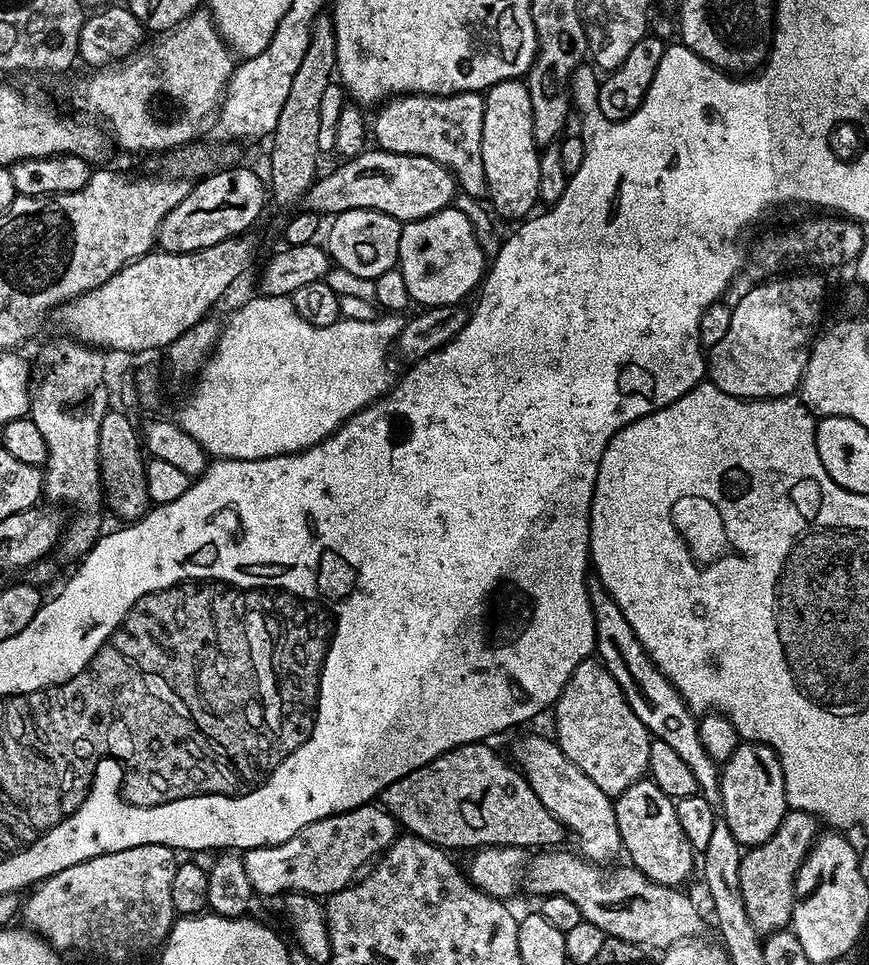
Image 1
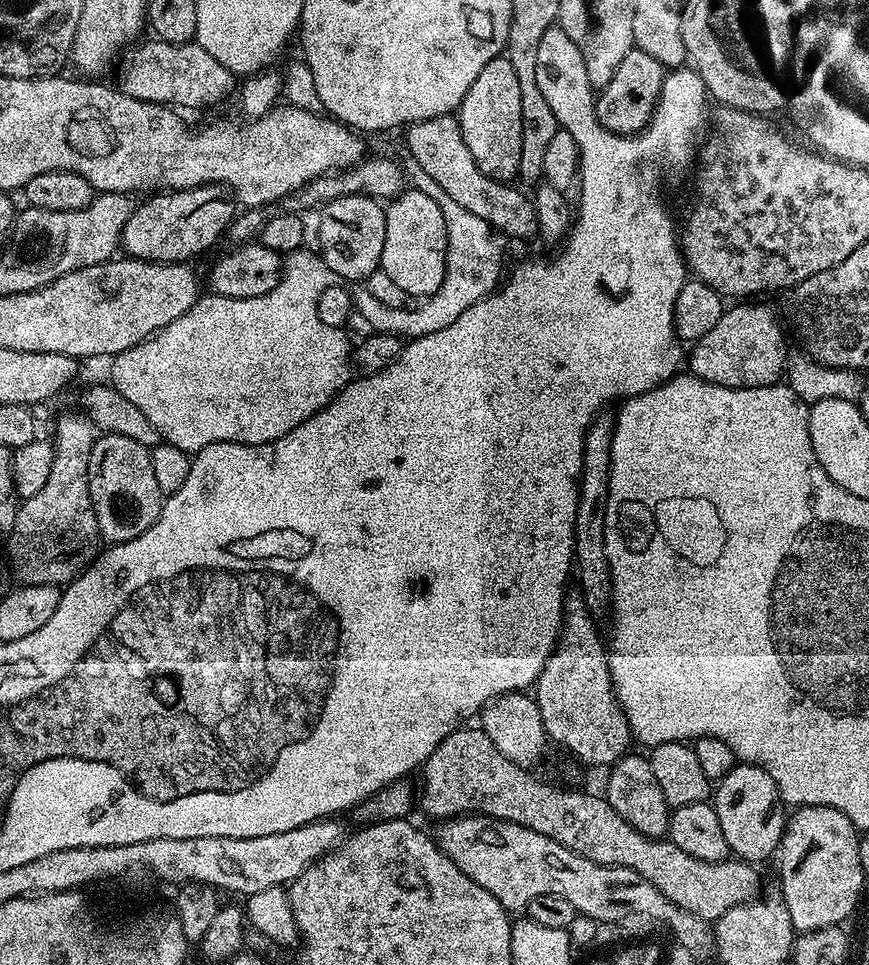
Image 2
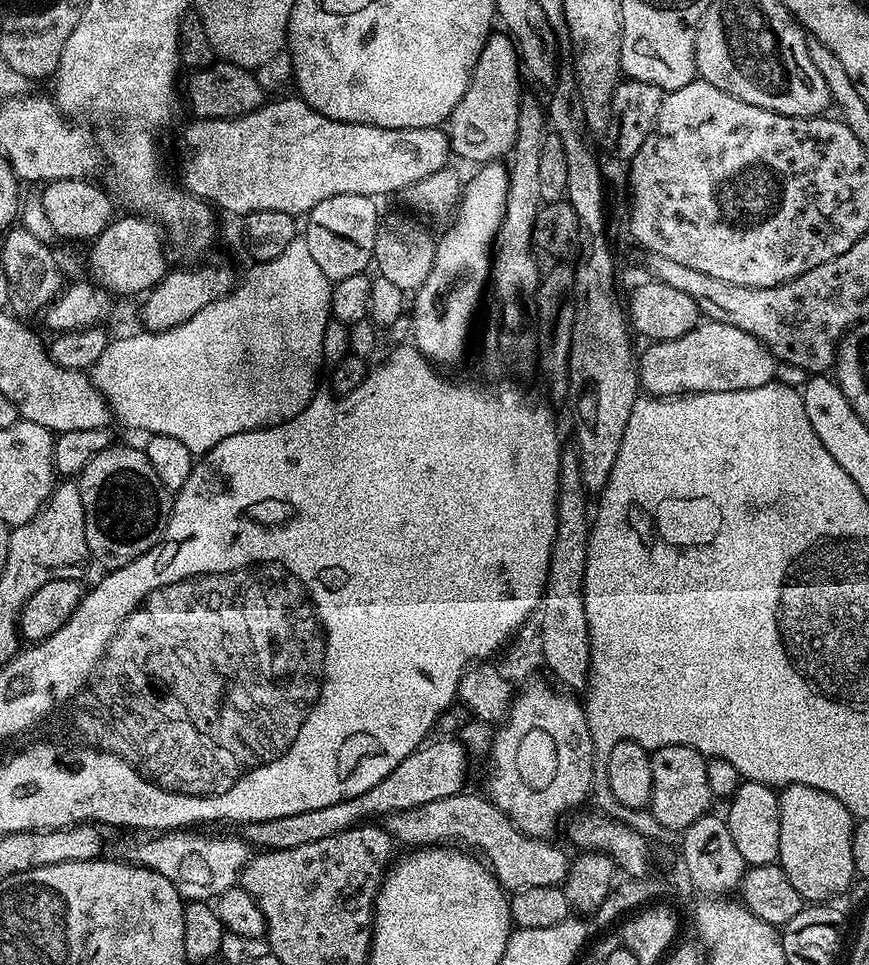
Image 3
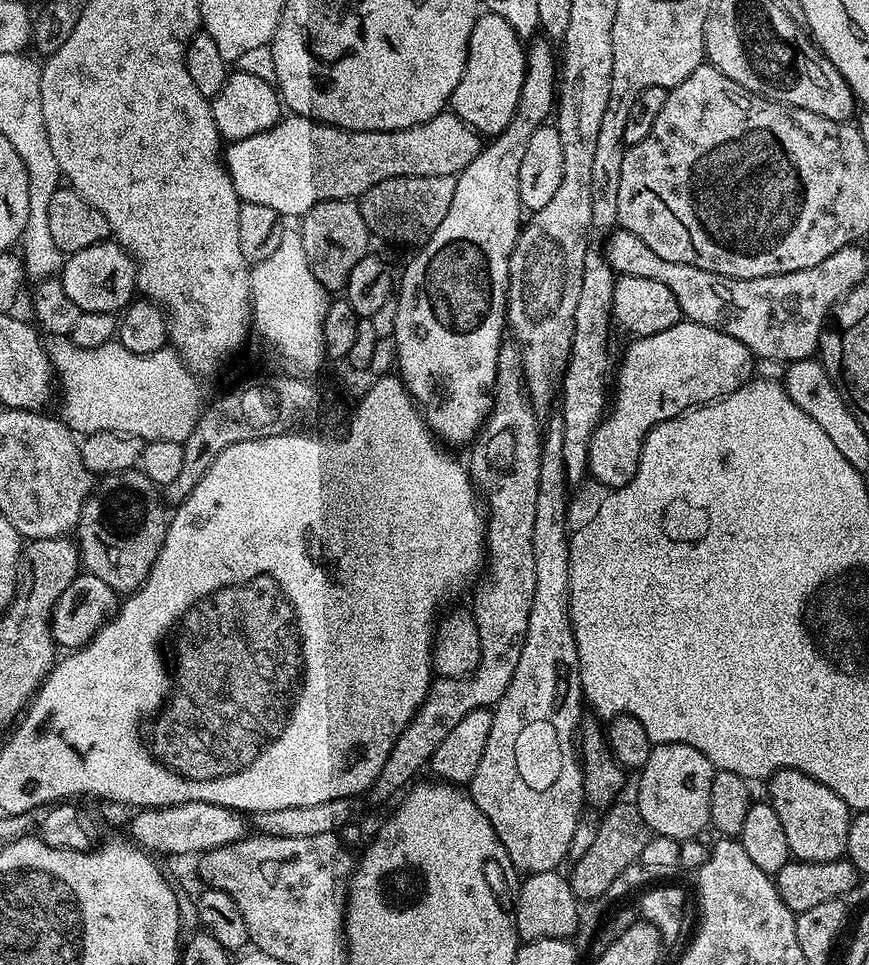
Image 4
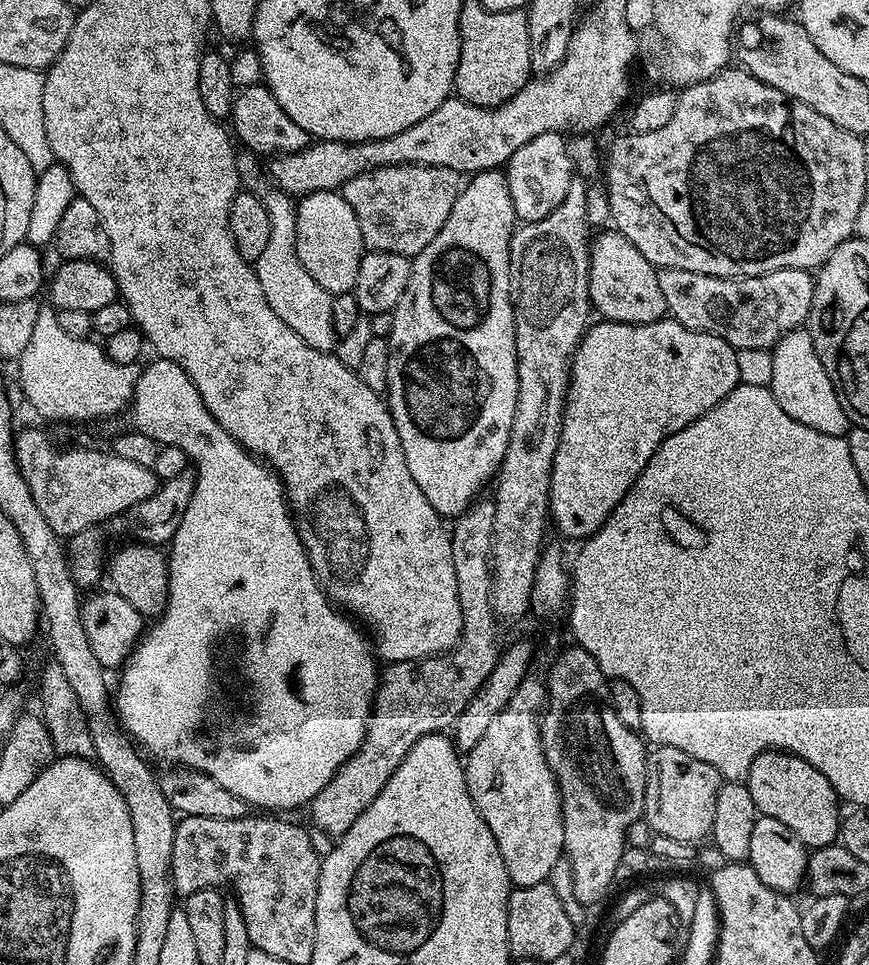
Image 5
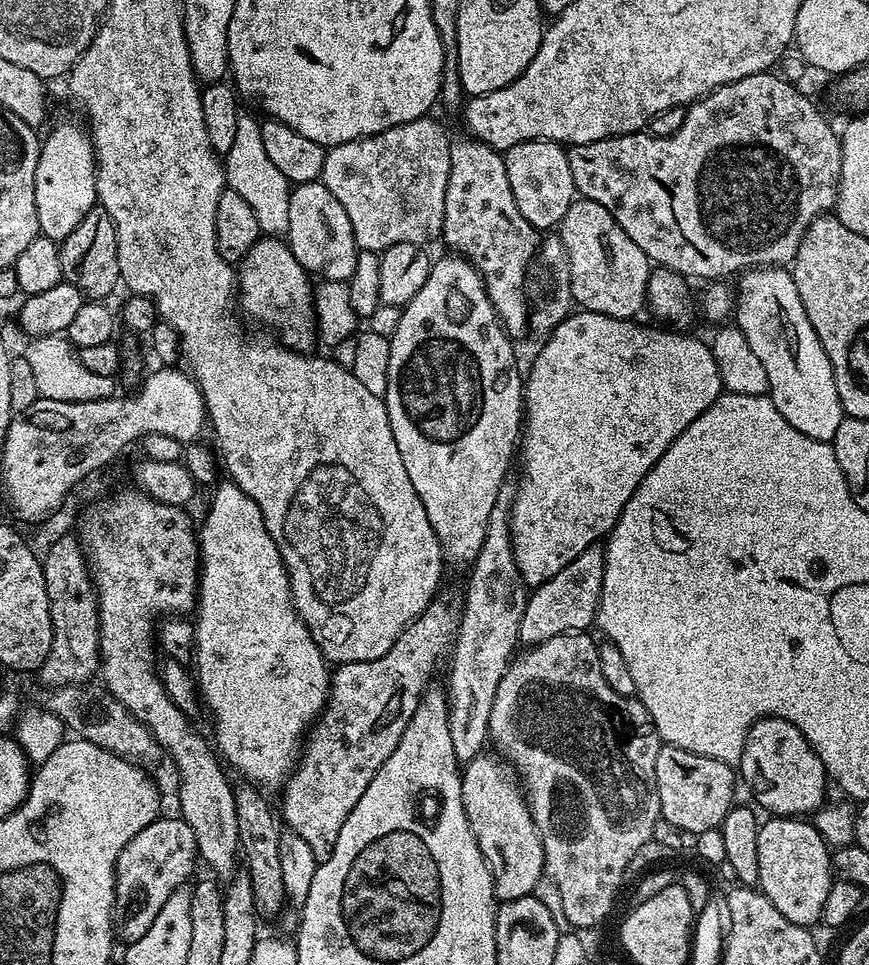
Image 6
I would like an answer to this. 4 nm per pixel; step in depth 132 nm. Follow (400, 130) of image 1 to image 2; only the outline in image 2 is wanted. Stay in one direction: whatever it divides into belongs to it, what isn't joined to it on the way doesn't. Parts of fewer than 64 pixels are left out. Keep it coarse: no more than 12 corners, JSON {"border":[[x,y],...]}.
{"border":[[455,115],[407,125],[404,144],[454,201],[513,241],[531,199],[478,170]]}

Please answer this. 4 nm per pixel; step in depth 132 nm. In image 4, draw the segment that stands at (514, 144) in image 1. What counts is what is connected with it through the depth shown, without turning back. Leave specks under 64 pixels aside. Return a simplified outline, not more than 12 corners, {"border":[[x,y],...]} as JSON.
{"border":[[489,11],[450,108],[481,137],[514,118],[525,41]]}

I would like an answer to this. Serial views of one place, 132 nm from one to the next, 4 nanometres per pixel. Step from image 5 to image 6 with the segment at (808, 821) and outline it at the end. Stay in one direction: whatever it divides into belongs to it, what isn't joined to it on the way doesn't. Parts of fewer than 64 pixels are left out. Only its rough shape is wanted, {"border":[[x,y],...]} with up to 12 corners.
{"border":[[763,716],[738,765],[776,818],[826,804],[830,777],[794,722]]}

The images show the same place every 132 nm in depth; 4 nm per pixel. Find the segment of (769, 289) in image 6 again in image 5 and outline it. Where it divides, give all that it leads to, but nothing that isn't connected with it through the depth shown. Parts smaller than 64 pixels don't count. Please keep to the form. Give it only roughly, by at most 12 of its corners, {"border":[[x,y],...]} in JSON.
{"border":[[805,329],[771,349],[769,388],[803,425],[845,435],[848,415]]}

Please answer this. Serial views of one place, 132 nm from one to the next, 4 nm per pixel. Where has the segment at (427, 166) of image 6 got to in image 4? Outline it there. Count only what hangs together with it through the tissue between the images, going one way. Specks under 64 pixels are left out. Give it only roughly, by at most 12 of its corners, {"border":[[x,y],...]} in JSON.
{"border":[[403,176],[358,198],[369,233],[423,246],[455,176]]}

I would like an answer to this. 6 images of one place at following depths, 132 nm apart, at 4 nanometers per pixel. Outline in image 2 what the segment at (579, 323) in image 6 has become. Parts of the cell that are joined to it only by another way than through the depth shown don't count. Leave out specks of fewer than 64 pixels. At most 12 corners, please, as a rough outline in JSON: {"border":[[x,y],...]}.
{"border":[[740,302],[691,345],[691,375],[727,388],[781,383],[785,325]]}

